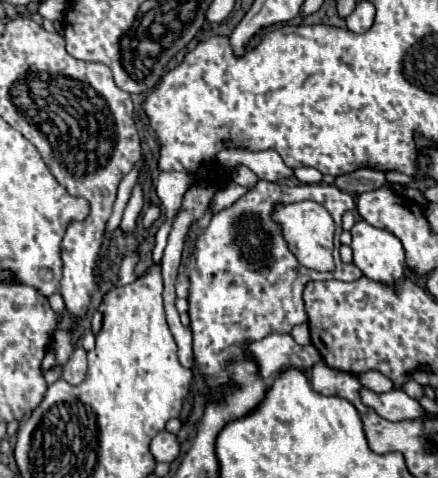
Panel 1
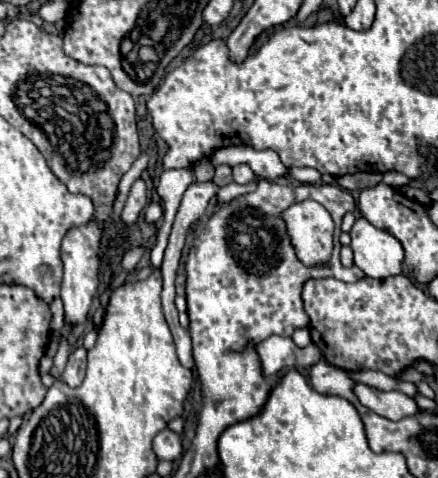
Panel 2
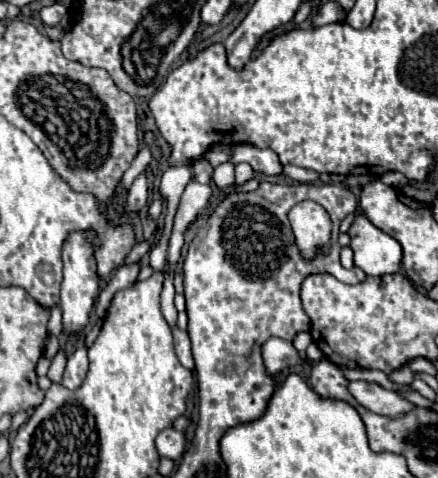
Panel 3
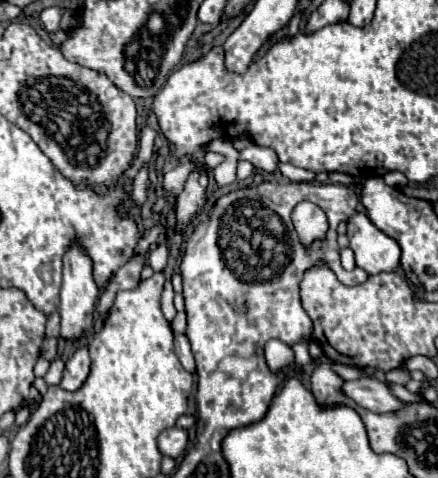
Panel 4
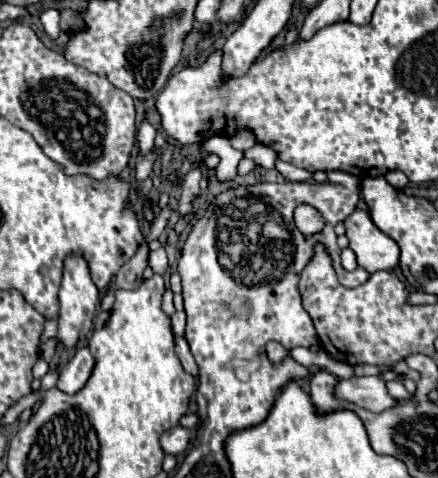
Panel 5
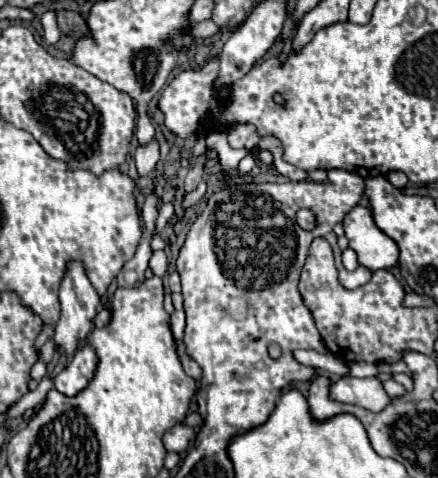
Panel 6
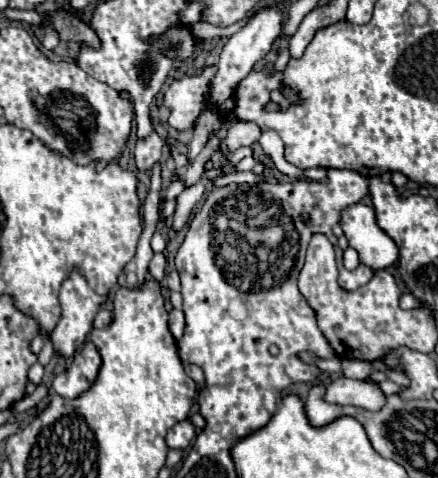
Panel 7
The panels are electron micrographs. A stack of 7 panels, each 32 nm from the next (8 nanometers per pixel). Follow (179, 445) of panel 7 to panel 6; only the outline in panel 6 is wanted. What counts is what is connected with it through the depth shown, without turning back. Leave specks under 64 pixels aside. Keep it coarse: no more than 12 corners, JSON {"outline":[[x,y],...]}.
{"outline":[[176,424],[164,434],[168,452],[184,454],[194,430]]}

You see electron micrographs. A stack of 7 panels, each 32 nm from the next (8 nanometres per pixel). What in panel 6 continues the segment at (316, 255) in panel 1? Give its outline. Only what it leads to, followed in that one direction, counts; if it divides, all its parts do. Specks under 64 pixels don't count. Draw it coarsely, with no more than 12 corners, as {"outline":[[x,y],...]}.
{"outline":[[308,208],[296,212],[296,222],[302,230],[318,226],[316,214]]}

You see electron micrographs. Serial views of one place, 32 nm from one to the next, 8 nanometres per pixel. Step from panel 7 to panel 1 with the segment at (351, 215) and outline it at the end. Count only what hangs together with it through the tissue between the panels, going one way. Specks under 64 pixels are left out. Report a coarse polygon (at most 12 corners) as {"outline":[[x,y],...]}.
{"outline":[[364,220],[350,232],[354,264],[398,292],[404,248]]}

